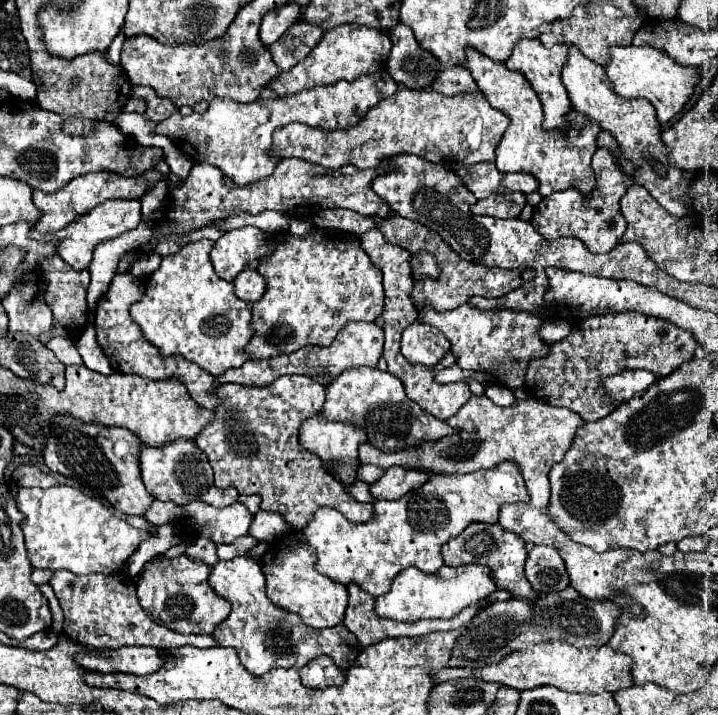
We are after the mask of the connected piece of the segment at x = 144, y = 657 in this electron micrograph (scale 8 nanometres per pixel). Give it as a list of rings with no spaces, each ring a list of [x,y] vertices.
[[[120,647],[112,655],[76,655],[76,663],[86,669],[100,673],[134,673],[134,675],[152,675],[156,669],[164,667],[164,651],[156,647]]]

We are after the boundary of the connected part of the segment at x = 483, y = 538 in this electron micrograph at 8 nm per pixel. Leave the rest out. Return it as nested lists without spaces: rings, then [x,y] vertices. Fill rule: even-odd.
[[[474,523],[466,527],[458,537],[450,539],[442,547],[444,561],[452,567],[456,565],[466,565],[466,563],[478,563],[478,565],[488,565],[492,571],[492,579],[498,589],[508,591],[512,597],[526,599],[534,603],[538,599],[538,593],[530,587],[526,575],[524,575],[524,563],[526,563],[526,543],[510,531],[504,531],[498,523],[496,525],[484,525],[484,523]]]

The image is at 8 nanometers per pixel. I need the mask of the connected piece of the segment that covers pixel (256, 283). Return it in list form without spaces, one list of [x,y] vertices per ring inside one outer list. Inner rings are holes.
[[[244,269],[244,273],[234,279],[234,287],[240,299],[256,303],[266,291],[266,279],[256,269]]]

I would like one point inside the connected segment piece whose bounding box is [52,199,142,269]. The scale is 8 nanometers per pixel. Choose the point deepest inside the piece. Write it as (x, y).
(112, 218)

